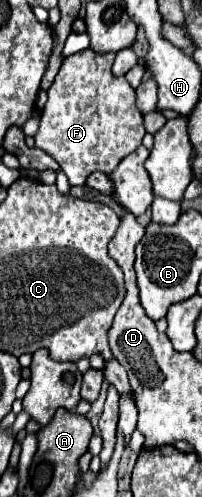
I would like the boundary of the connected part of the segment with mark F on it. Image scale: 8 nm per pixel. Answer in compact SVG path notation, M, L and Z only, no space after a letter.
M90 49L70 55L64 59L52 87L48 89L48 103L42 111L42 123L38 133L34 135L36 147L46 151L50 157L54 157L60 163L60 169L68 175L70 185L84 185L86 177L94 171L110 173L114 167L132 151L136 151L142 145L142 137L146 135L146 129L142 125L142 113L136 107L136 93L126 83L124 77L112 75L112 63L114 53L110 55L98 55Z

